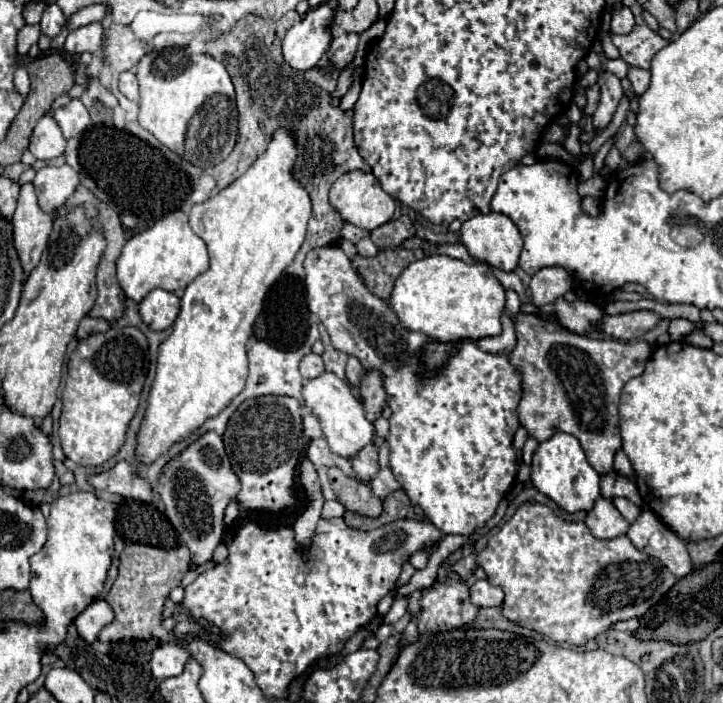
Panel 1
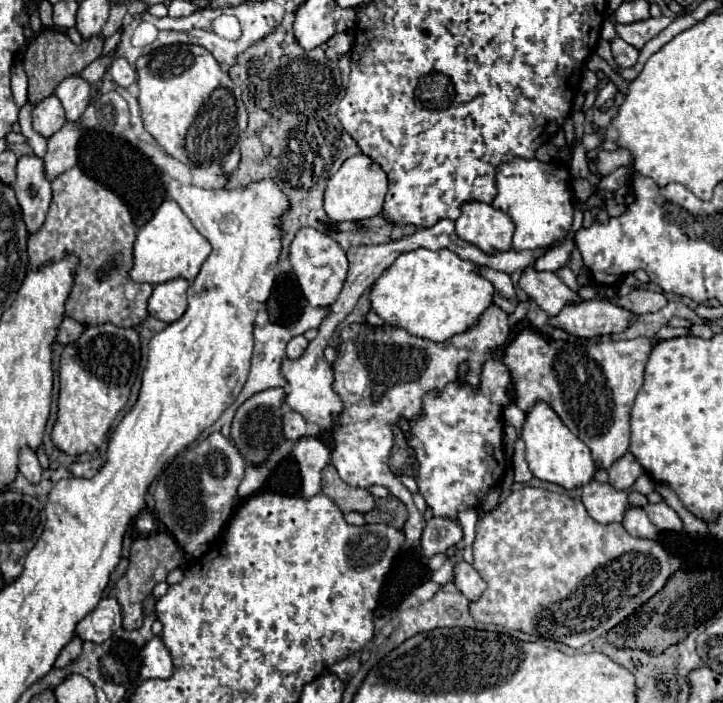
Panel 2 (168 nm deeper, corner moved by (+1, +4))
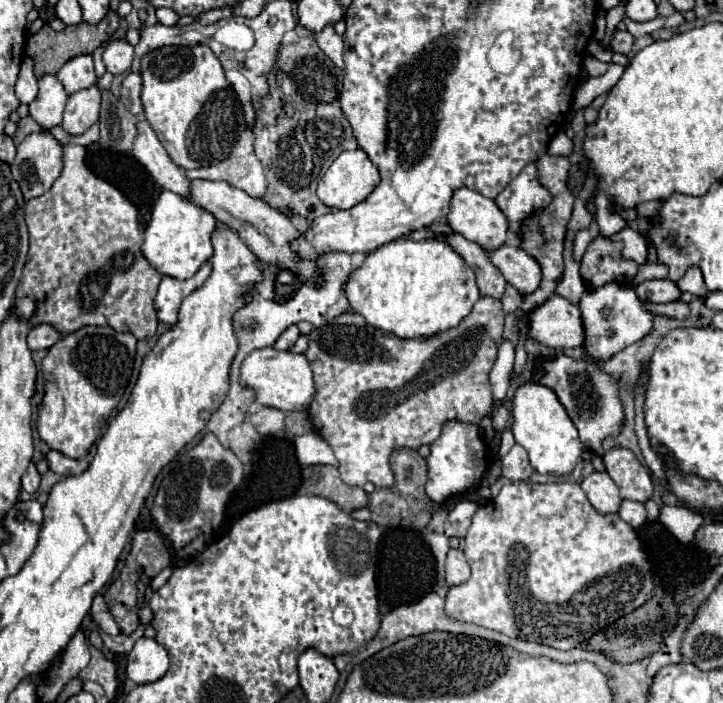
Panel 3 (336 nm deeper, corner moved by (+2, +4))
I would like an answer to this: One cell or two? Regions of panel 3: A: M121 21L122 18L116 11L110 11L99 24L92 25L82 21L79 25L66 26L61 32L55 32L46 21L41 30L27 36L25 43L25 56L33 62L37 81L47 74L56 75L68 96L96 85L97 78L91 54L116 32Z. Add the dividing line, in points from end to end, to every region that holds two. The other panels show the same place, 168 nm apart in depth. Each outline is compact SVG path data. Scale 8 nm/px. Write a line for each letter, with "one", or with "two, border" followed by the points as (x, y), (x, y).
A: two, border (90, 55), (81, 54), (73, 57), (56, 74)

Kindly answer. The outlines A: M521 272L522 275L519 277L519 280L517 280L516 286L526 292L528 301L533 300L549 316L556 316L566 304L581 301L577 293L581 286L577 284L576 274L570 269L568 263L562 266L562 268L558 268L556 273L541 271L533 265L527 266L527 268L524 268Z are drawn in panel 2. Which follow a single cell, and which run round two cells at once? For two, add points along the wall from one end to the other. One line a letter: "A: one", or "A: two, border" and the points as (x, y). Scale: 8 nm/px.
A: two, border (554, 273), (565, 283), (576, 292)

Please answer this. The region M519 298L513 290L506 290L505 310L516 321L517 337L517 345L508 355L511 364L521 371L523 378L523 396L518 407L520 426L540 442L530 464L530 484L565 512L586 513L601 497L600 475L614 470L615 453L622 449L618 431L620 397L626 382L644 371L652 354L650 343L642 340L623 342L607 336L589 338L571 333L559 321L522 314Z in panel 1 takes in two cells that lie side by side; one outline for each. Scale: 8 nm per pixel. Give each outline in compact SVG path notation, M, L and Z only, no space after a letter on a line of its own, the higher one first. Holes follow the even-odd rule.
M506 290L506 313L516 321L517 345L509 353L511 364L521 371L523 396L519 401L520 426L526 428L530 436L539 442L553 437L555 432L565 432L577 437L587 461L599 473L607 474L614 470L615 453L622 449L619 429L619 401L627 381L640 376L644 371L652 351L650 343L642 340L623 342L605 338L589 338L571 333L559 321L544 320L540 315L524 315L520 311L521 301L513 290Z
M555 432L549 440L540 442L530 464L530 470L531 486L547 498L551 498L557 507L569 514L589 512L601 497L600 475L589 464L583 447L572 434Z

